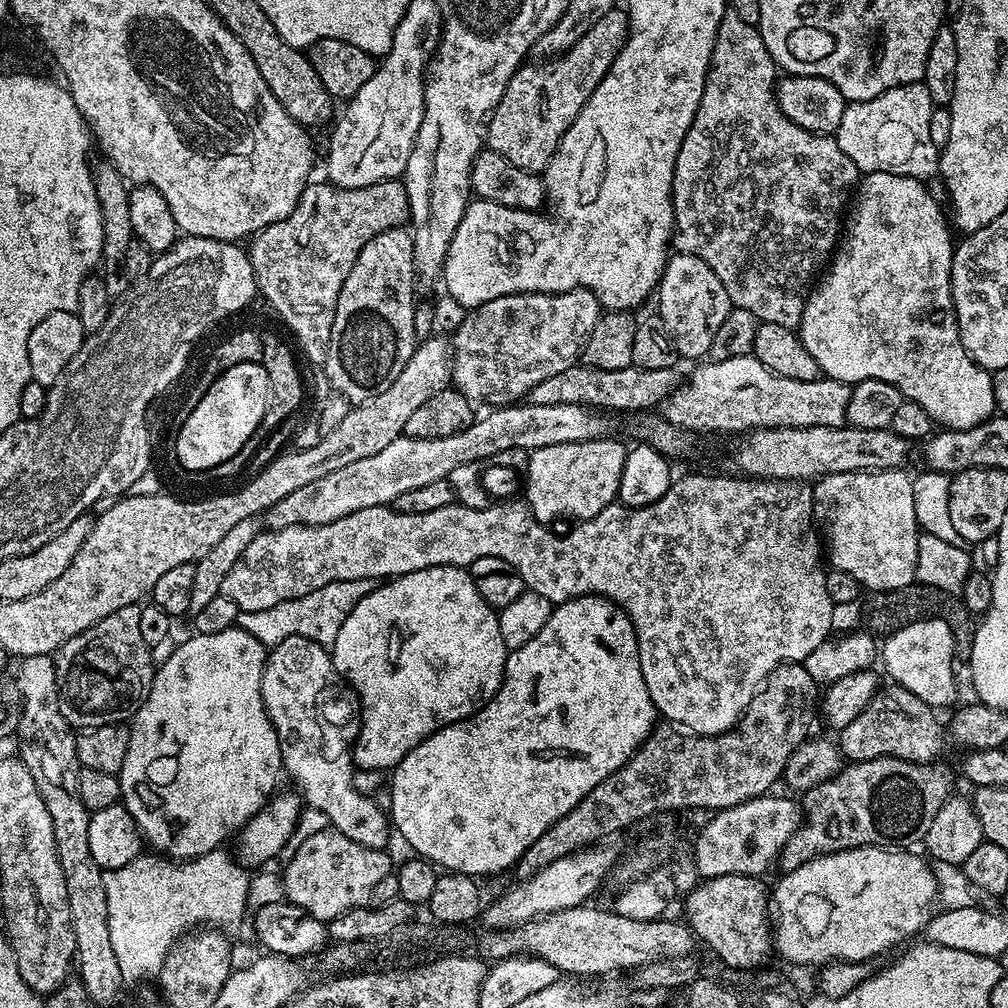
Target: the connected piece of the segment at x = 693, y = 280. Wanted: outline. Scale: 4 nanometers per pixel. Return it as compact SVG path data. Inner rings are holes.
M676 252L669 255L668 264L660 276L658 297L660 308L658 314L664 319L666 330L672 336L677 353L691 362L708 356L710 342L714 342L714 334L718 334L718 326L726 322L726 314L733 307L726 294L726 286L722 286L722 278L702 262L694 254Z

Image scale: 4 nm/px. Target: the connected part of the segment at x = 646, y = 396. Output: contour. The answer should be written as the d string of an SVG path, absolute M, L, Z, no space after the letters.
M573 366L562 370L562 374L554 374L546 378L546 382L538 382L534 390L530 393L531 403L538 406L566 406L567 404L577 404L583 408L593 410L608 410L604 408L613 408L616 412L638 412L643 413L643 408L652 408L663 405L670 393L678 387L678 374L676 368L667 368L666 370L646 370L645 368L623 368L622 370L598 370L587 366Z

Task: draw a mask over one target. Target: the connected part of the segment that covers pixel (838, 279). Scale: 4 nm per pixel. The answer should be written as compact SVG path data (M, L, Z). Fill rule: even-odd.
M869 172L857 183L854 189L854 199L847 209L846 219L842 224L842 239L839 241L838 251L831 257L826 271L815 281L814 287L807 293L798 335L808 353L814 358L814 362L818 362L821 373L827 379L840 380L849 386L855 386L867 380L890 382L890 386L897 388L906 400L918 402L918 406L922 406L922 410L926 410L926 414L930 414L933 425L943 426L948 430L973 428L984 423L985 420L992 419L996 412L994 390L992 389L992 372L973 362L970 354L966 354L960 341L960 331L958 330L954 298L952 297L954 239L952 240L951 234L948 233L949 221L946 219L945 209L943 212L939 202L928 193L928 186L923 180L915 180L909 176L899 176L898 174L886 174L885 172Z

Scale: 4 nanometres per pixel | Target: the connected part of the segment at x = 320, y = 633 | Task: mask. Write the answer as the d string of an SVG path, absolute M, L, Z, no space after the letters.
M371 580L330 582L318 590L310 590L310 594L302 594L302 598L287 600L270 610L241 612L238 624L250 634L254 634L254 638L263 640L272 646L291 636L310 638L314 642L330 646L338 638L338 630L342 630L342 622L346 622L350 610L354 610L357 602L366 593L371 592L373 587Z

